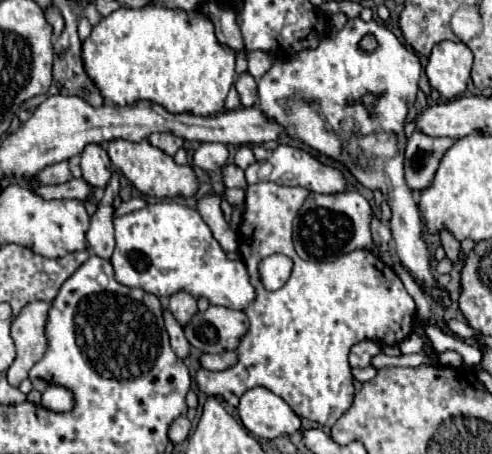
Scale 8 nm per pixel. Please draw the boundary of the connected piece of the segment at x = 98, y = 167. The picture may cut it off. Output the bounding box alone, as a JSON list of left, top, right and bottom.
[81,144,111,188]

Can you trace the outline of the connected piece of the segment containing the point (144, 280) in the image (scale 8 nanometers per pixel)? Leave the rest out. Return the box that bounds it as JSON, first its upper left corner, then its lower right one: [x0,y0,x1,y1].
[111,202,255,310]

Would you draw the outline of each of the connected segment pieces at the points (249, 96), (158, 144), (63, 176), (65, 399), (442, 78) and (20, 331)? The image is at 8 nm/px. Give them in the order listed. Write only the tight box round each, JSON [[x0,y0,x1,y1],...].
[[235,74,257,108],[147,132,183,156],[37,162,73,184],[41,384,75,412],[425,42,473,100],[7,302,51,386]]

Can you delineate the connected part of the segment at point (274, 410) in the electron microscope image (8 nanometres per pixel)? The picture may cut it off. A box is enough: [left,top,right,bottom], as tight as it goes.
[237,388,301,438]

